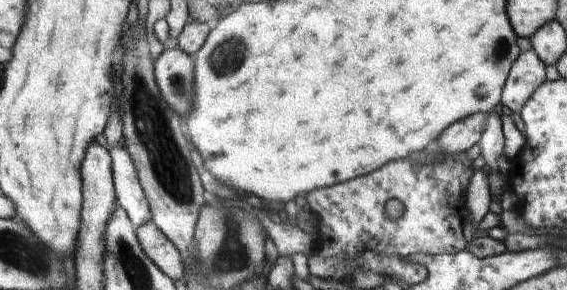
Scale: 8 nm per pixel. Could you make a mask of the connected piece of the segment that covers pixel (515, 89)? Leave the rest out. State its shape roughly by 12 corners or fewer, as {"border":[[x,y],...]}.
{"border":[[533,48],[521,53],[502,105],[520,113],[546,79]]}

